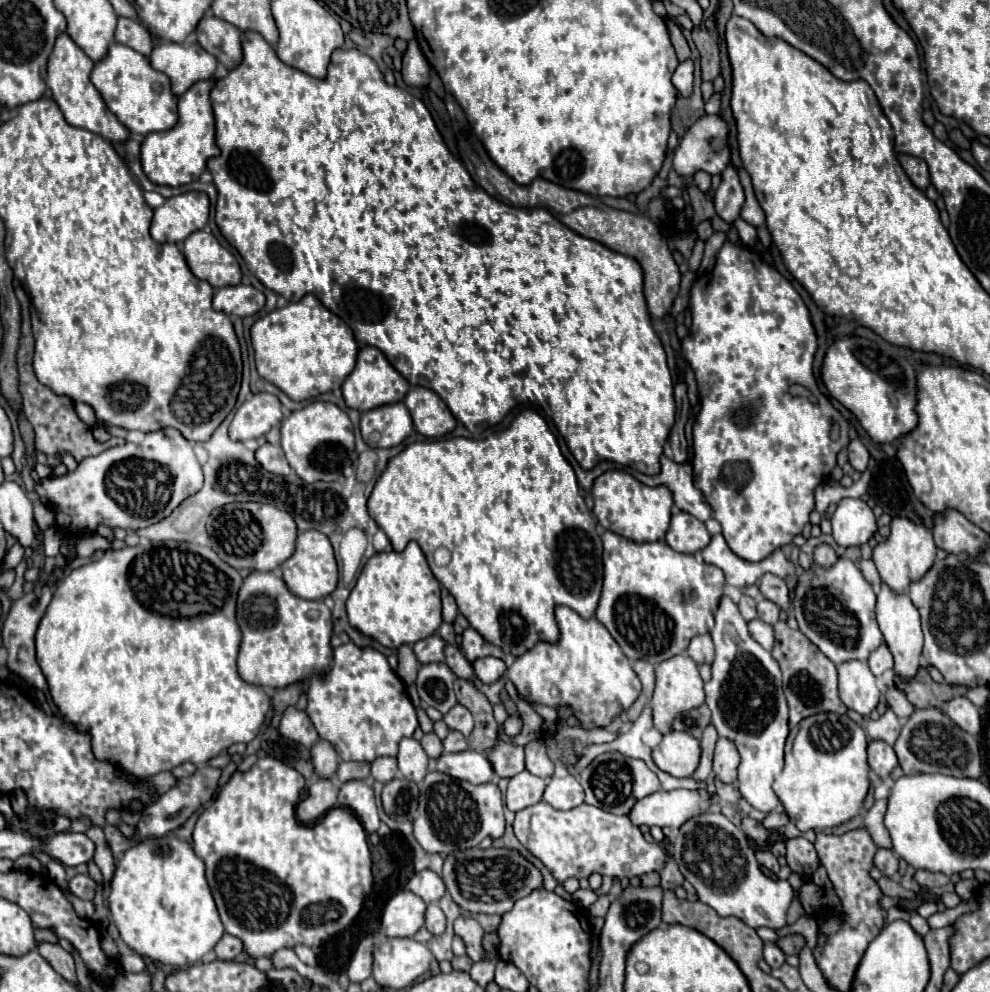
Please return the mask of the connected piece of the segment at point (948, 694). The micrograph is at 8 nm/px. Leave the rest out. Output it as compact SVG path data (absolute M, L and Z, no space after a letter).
M920 668L918 674L910 680L902 680L900 676L894 676L892 686L902 690L906 698L916 708L928 708L928 706L944 706L954 694L964 694L966 688L950 688L946 684L936 684L926 668Z

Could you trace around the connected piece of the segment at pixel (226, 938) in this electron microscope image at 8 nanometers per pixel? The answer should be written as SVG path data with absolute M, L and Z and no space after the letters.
M224 934L224 936L220 938L220 942L216 944L214 952L216 952L216 956L218 956L220 960L234 960L234 958L242 952L242 942L240 942L238 938L230 936L230 934Z

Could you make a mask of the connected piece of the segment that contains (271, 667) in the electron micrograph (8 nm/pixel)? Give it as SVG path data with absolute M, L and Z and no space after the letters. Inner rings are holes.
M250 572L244 578L236 600L236 620L242 630L238 674L244 682L268 686L268 688L284 688L304 680L304 676L326 672L332 662L332 646L330 646L332 614L328 606L324 602L312 602L294 596L278 572ZM310 610L316 610L318 618L310 618L308 616Z

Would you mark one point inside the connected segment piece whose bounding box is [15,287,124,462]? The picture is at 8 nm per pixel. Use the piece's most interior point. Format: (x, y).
(57, 428)

